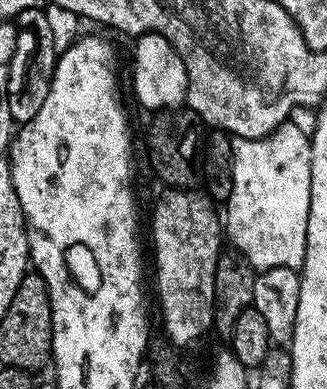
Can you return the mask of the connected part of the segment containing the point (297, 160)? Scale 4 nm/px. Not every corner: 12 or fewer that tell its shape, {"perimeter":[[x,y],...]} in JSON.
{"perimeter":[[310,136],[233,139],[223,231],[258,272],[300,269]]}

